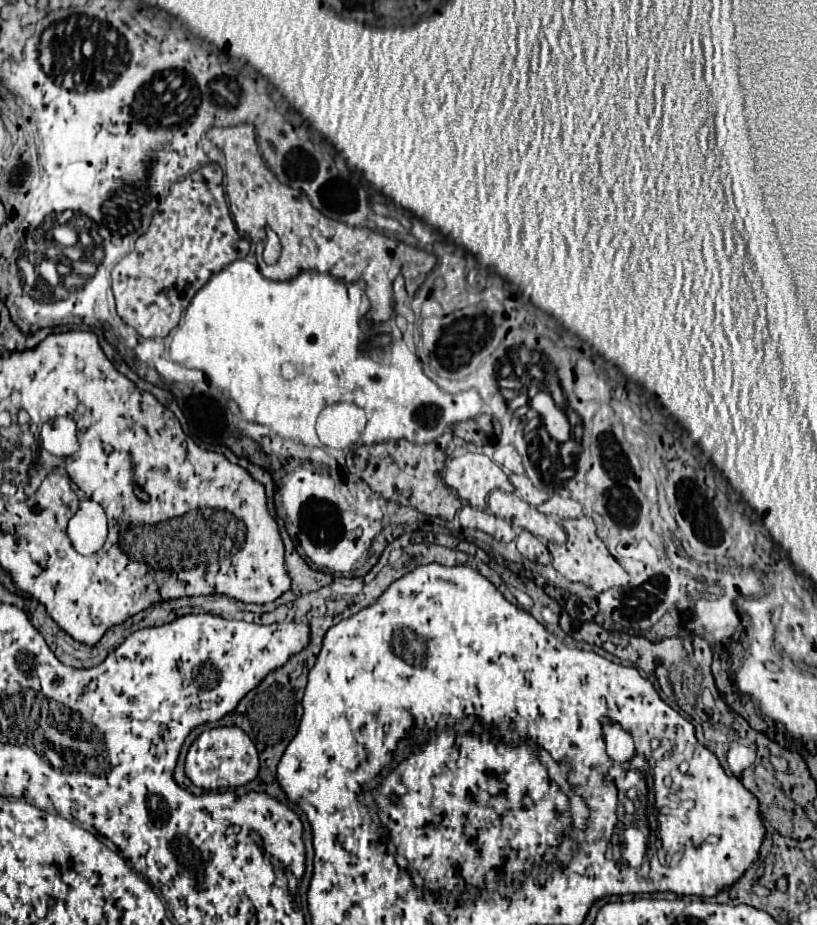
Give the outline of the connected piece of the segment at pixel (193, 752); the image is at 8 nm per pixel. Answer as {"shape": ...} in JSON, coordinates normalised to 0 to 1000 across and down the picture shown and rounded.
{"shape":[[[274,785],[247,791],[233,806],[228,817],[228,839],[235,848],[264,854],[264,852],[291,852],[308,845],[316,837],[316,813],[308,800],[289,785]]]}

